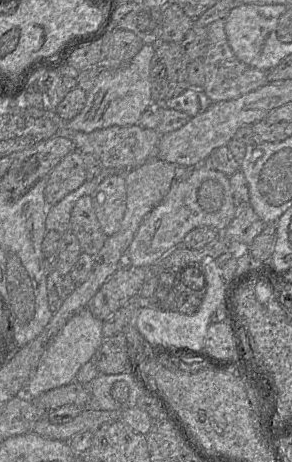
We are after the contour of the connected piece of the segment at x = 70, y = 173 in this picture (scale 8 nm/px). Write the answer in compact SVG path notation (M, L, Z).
M74 150L66 155L50 172L44 190L45 201L53 206L86 181L82 154Z

